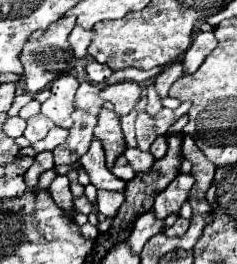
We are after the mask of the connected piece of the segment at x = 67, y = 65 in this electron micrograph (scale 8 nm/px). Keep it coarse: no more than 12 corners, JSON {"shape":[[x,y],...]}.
{"shape":[[62,16],[20,54],[30,94],[74,68]]}

